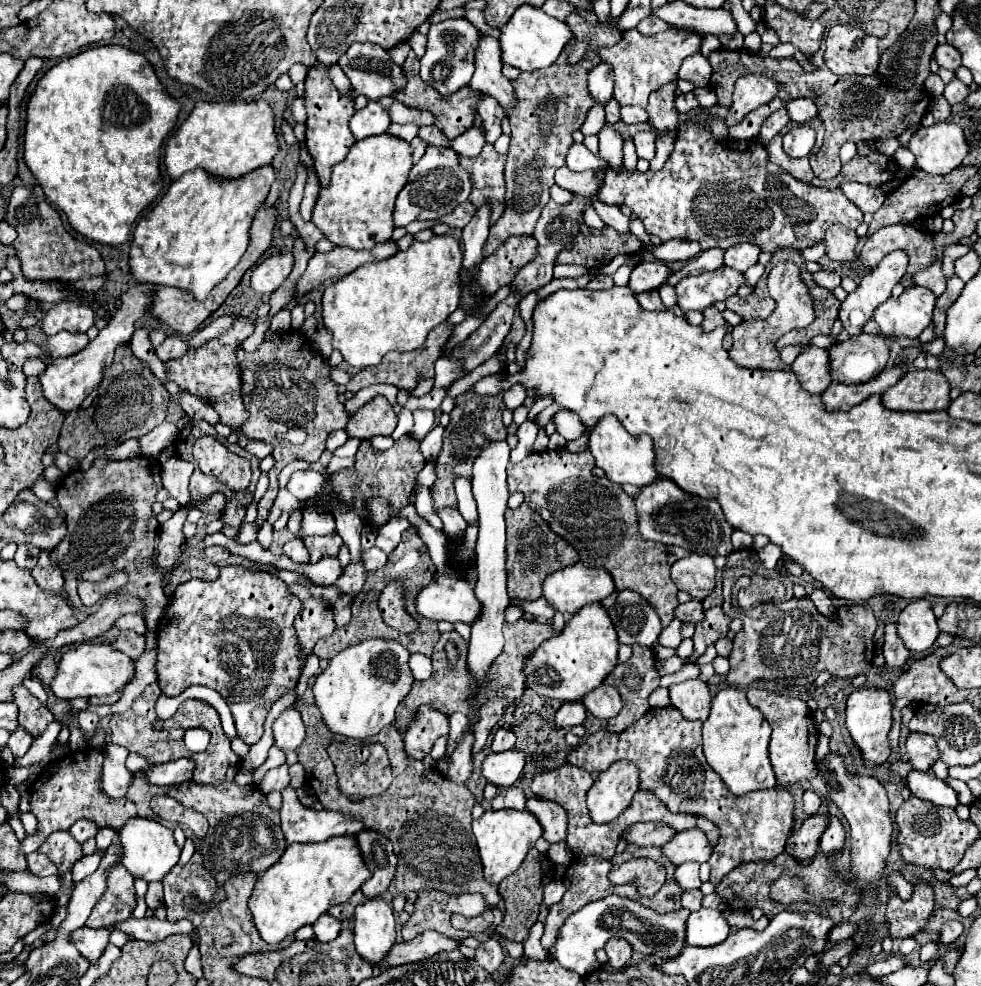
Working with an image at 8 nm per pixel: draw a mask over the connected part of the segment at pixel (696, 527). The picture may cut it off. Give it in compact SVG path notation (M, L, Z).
M660 477L656 483L640 489L636 497L638 511L638 527L640 535L648 541L658 541L664 545L678 545L690 553L700 555L724 555L732 553L732 525L724 519L720 505L714 499L702 499L682 491L676 483L666 477Z

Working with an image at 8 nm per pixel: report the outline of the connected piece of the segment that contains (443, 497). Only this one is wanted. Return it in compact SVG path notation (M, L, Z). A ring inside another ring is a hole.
M472 387L458 395L454 399L454 409L450 411L450 423L444 429L444 445L436 459L436 483L430 487L430 497L434 503L434 509L442 507L458 507L456 493L454 493L454 479L466 477L472 479L472 463L480 455L482 447L488 441L504 441L506 439L506 427L502 423L502 411L504 405L504 393L496 395L478 395Z

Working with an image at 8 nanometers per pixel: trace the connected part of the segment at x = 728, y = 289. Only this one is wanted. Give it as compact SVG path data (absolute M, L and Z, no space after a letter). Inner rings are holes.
M720 267L718 271L704 273L698 277L684 277L676 285L678 307L684 313L702 311L704 307L734 295L740 285L744 285L742 273L732 271L728 267Z

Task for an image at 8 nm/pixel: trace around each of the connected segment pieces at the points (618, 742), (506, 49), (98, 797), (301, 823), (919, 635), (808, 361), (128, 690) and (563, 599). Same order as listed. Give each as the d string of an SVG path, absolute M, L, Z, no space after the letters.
M652 707L644 717L632 723L622 733L598 731L584 743L574 747L568 763L586 769L588 773L606 771L614 761L626 759L640 771L640 789L654 793L668 811L690 813L710 819L720 829L718 845L710 863L710 881L720 879L744 861L770 861L784 851L788 831L794 821L794 797L784 787L754 791L752 795L736 797L712 771L702 755L702 721L688 721L676 707Z
M530 5L518 7L514 11L514 15L510 17L510 21L500 31L502 31L502 37L500 37L502 61L512 67L518 67L520 71L536 71L540 67L548 67L550 63L554 63L558 59L560 51L574 37L568 23L558 21L558 19L546 15L542 9L536 9Z
M88 747L86 751L70 753L50 765L44 767L40 777L30 785L30 809L38 819L38 829L34 835L26 835L20 841L20 853L28 855L44 843L44 839L54 831L68 831L74 821L86 817L92 819L98 827L122 827L124 821L130 817L136 817L136 805L128 799L112 799L100 789L100 769L102 769L102 751Z
M288 785L282 789L282 807L280 807L282 831L288 843L316 843L326 841L328 837L350 835L352 831L362 831L364 825L348 815L336 811L316 811L300 803L296 791Z
M916 599L910 605L906 605L900 611L896 625L904 645L914 653L922 653L928 647L932 647L940 633L932 605L926 599Z
M808 345L794 359L790 369L796 373L802 389L810 393L822 393L824 387L832 381L828 375L828 353L826 349Z
M146 635L146 651L136 661L136 677L128 687L124 687L122 697L112 705L88 705L86 711L92 711L100 719L104 719L106 715L122 713L124 709L128 709L132 701L140 695L140 691L144 691L150 683L156 681L154 663L156 663L156 635Z
M582 563L554 571L542 583L542 597L558 613L570 615L588 603L606 599L612 591L612 577L608 577L604 569L584 567Z

